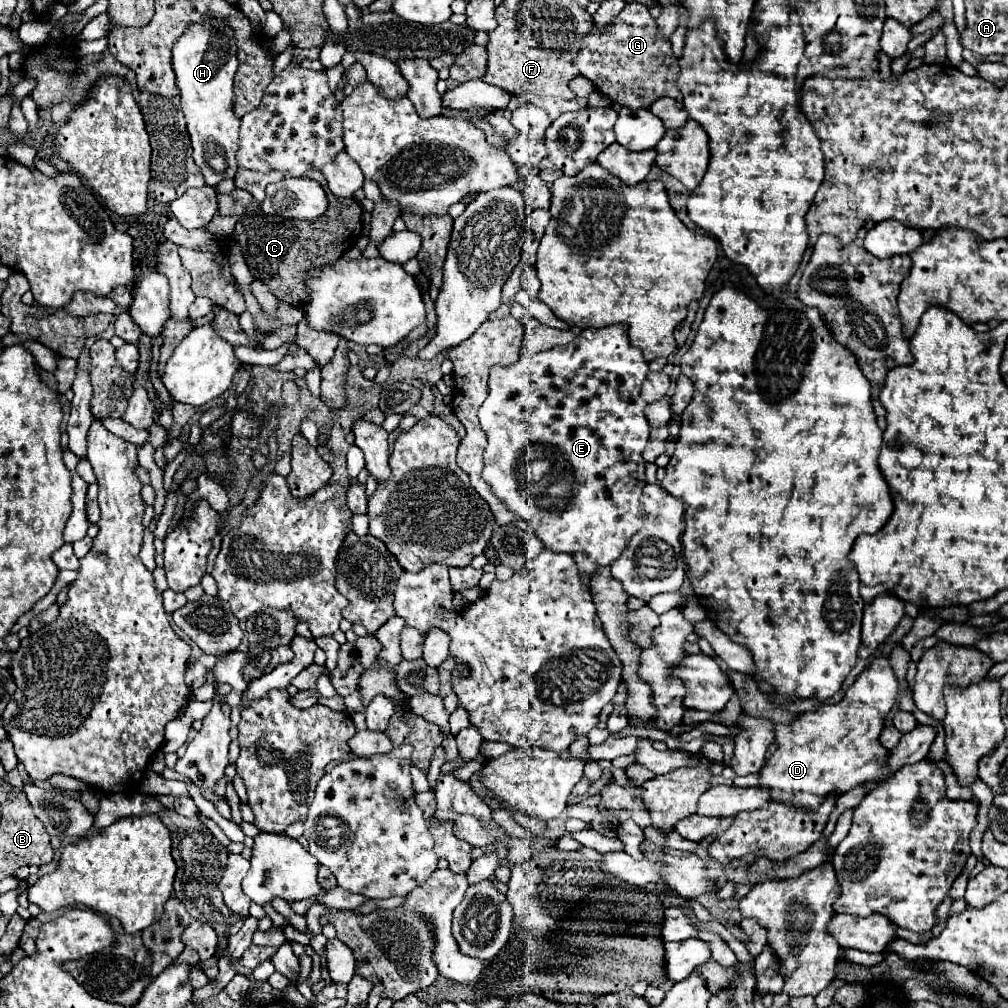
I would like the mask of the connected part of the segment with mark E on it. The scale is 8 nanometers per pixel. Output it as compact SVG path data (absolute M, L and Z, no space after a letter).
M611 324L599 330L583 330L573 342L565 346L551 348L547 352L539 352L535 356L521 356L513 366L493 366L489 370L489 396L481 404L479 422L487 434L487 448L485 448L485 468L483 478L491 484L493 492L507 504L511 512L515 512L519 518L523 518L533 532L539 536L539 540L545 544L545 548L553 552L585 552L597 566L609 566L613 560L621 556L625 546L629 544L629 538L641 528L641 488L645 482L645 460L641 456L647 440L649 440L649 422L645 422L645 406L647 402L639 396L641 384L649 374L649 366L635 346L629 344L627 338L627 326L625 324Z

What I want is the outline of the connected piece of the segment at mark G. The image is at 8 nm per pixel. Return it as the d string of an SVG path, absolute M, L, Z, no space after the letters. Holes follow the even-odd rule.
M637 2L625 4L625 8L611 18L605 30L593 26L585 40L581 40L579 54L573 58L581 76L593 82L593 86L625 108L649 108L657 98L669 96L681 102L681 90L677 90L677 58L673 58L669 38L657 34L655 18L647 6ZM589 44L595 44L589 48Z

